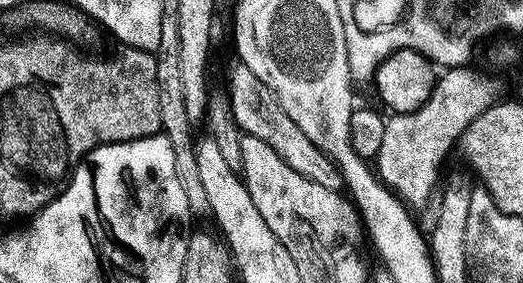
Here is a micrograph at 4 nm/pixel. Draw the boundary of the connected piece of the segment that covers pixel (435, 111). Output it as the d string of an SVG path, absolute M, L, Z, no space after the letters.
M467 65L445 70L425 107L412 115L392 115L387 120L381 153L374 160L374 167L381 182L409 208L424 207L431 201L432 190L440 179L440 166L452 146L455 143L457 146L466 129L501 98L500 87L490 76L479 75L471 69Z

